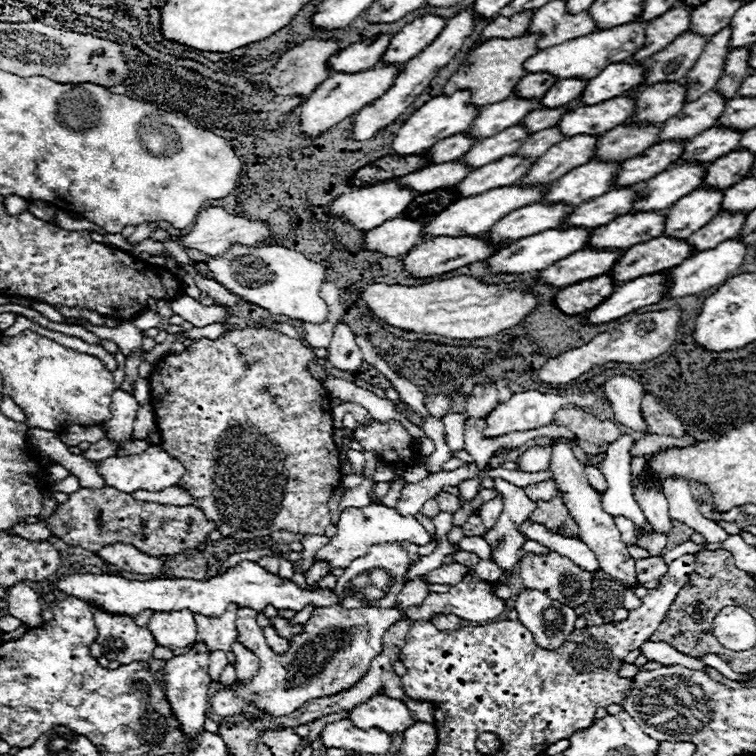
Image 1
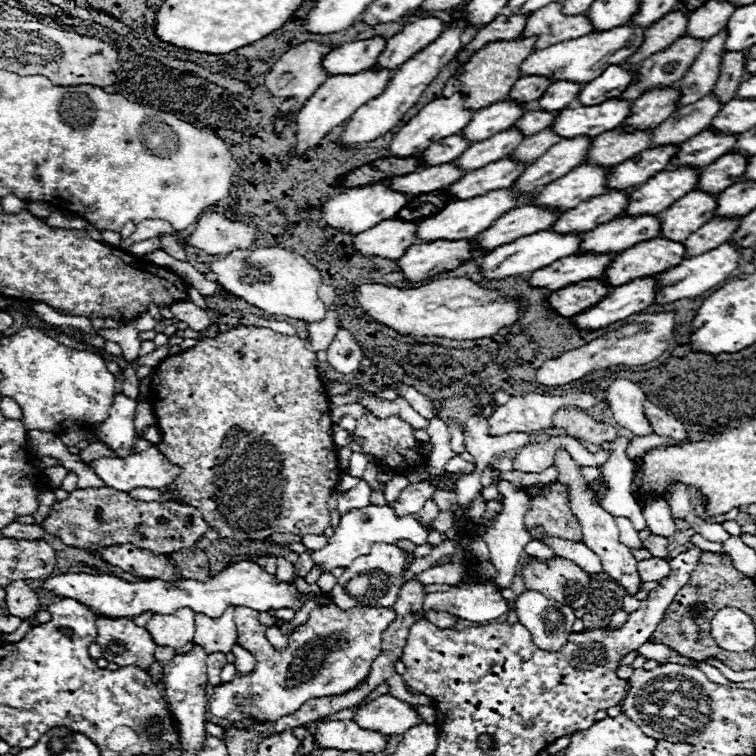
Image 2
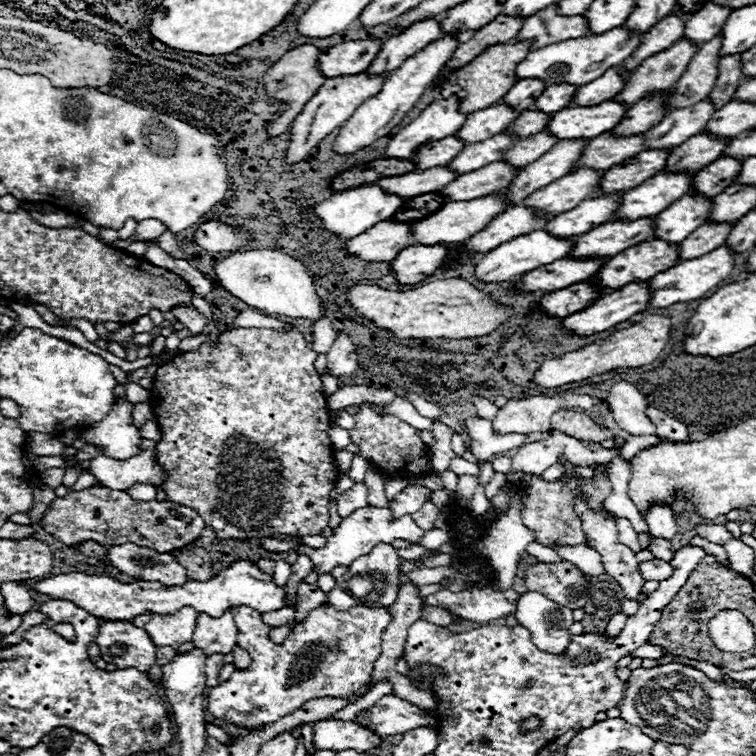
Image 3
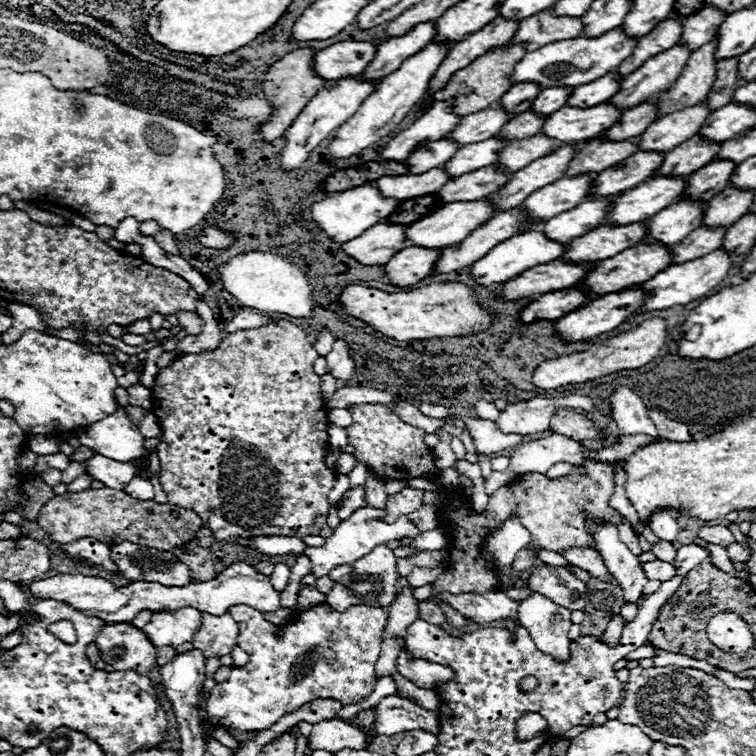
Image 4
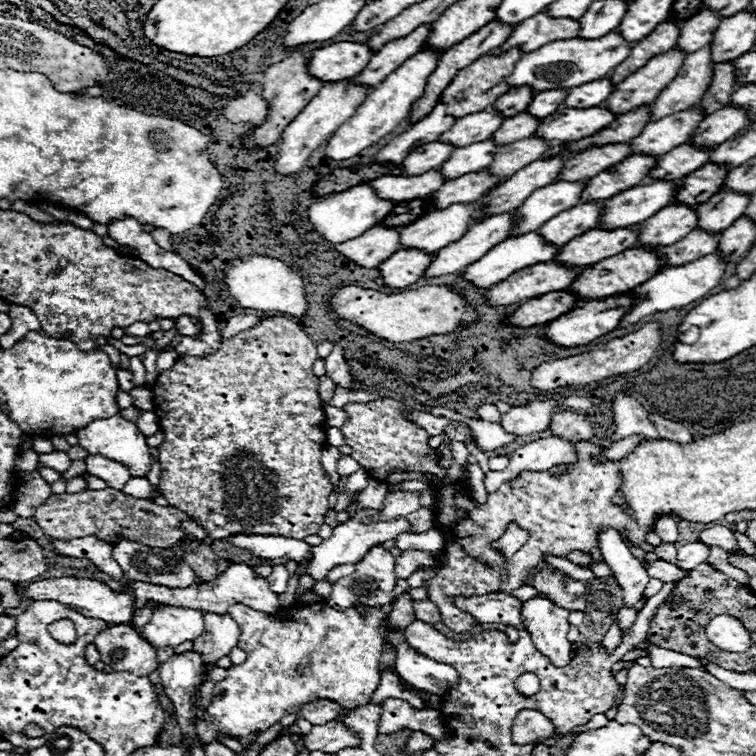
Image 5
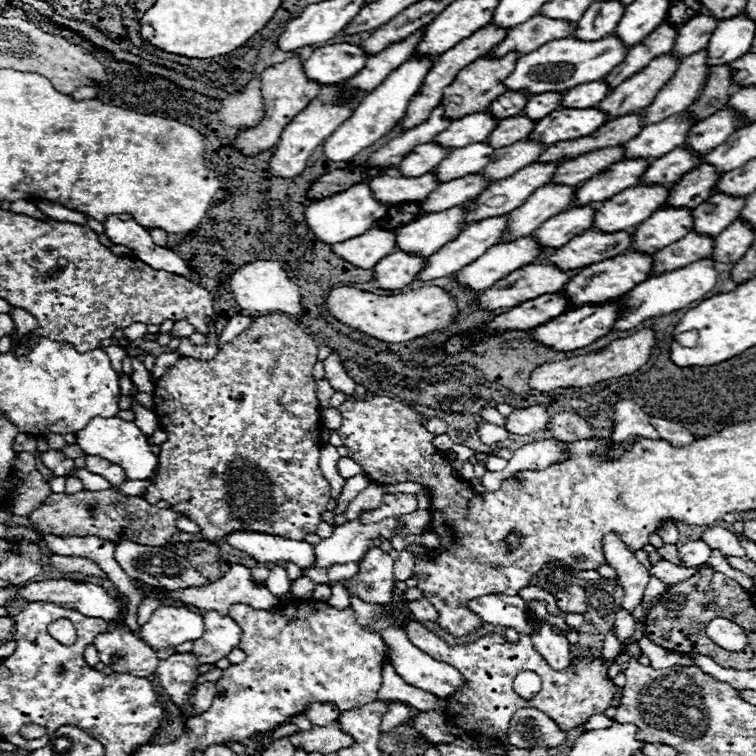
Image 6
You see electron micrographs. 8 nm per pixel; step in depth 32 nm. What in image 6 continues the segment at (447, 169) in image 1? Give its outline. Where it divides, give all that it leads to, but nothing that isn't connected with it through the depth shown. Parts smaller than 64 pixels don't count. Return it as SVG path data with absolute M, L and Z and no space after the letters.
M428 172L418 178L402 178L402 176L378 176L368 182L374 198L382 204L402 204L416 202L426 198L438 182L434 182L434 174Z

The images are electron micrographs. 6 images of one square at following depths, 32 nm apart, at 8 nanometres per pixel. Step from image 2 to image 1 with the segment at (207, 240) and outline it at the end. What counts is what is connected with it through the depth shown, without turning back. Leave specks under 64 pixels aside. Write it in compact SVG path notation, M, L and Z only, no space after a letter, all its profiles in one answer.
M206 206L198 214L194 230L184 238L174 238L184 248L196 248L208 256L226 252L232 244L254 246L260 238L268 236L268 228L244 216L232 216L220 206Z

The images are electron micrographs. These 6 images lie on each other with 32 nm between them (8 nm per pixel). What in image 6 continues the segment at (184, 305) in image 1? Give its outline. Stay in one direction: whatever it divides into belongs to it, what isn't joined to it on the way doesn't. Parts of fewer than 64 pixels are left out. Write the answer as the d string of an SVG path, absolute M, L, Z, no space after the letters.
M176 322L174 328L170 330L172 338L188 338L190 334L194 334L194 326L190 326L188 322Z

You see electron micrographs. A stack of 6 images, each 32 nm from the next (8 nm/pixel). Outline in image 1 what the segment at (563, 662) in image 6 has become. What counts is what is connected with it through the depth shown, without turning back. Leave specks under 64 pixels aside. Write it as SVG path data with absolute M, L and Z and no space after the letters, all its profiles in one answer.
M522 590L516 596L514 608L522 626L532 632L534 642L544 650L556 650L566 642L570 630L574 630L574 608L550 600L538 590Z

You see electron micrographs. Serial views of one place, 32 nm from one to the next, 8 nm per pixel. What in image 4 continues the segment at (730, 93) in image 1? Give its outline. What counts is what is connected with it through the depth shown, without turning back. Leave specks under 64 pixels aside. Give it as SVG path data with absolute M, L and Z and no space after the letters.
M726 58L726 62L718 62L716 66L716 80L710 92L704 98L704 104L714 112L732 102L734 90L740 86L738 80L738 62L734 58Z

